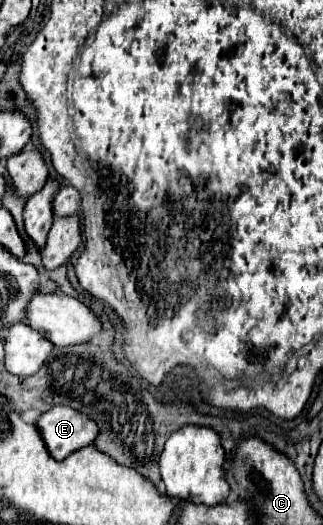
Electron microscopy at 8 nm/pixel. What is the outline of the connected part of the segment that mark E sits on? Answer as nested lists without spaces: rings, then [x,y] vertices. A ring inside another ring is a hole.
[[[56,405],[42,413],[36,425],[56,461],[66,459],[82,447],[94,445],[94,437],[98,437],[98,425],[94,425],[94,421],[90,421],[84,413],[78,413],[66,405]]]

